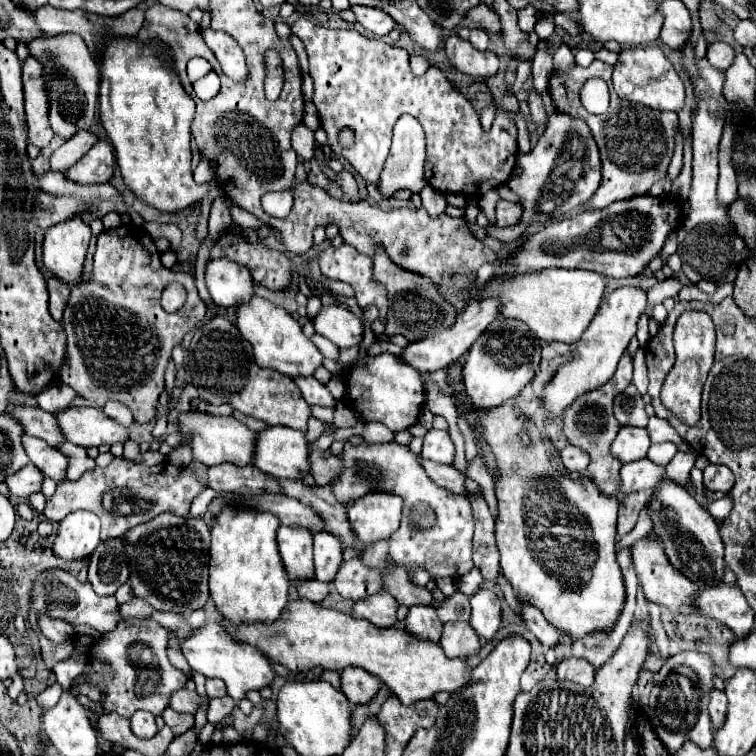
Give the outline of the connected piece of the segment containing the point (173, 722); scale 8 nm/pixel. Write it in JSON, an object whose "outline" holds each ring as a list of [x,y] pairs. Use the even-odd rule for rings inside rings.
{"outline":[[[170,707],[162,713],[162,719],[164,719],[164,723],[166,723],[176,735],[182,735],[184,731],[188,731],[188,729],[194,725],[194,715],[190,715],[190,713],[176,713],[176,711],[172,711]]]}

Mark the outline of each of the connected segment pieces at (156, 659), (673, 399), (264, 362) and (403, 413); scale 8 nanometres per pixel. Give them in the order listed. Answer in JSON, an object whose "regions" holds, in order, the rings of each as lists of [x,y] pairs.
{"regions":[[[[122,617],[114,631],[94,641],[92,655],[84,665],[84,675],[88,677],[86,683],[102,689],[104,711],[130,717],[138,709],[160,715],[168,707],[168,695],[184,687],[188,679],[180,669],[170,665],[166,657],[166,637],[166,629],[154,619]]],[[[686,311],[684,315],[680,315],[674,327],[674,349],[676,349],[676,363],[662,385],[662,403],[684,425],[698,425],[702,387],[714,365],[714,353],[716,353],[716,327],[710,315],[702,311]]],[[[254,295],[250,301],[240,303],[236,307],[236,327],[240,335],[252,345],[256,363],[260,367],[276,369],[288,377],[296,377],[296,375],[312,375],[314,369],[322,365],[320,351],[312,345],[308,337],[304,337],[298,321],[286,309],[270,303],[268,299]]],[[[366,353],[362,365],[350,367],[342,381],[346,385],[346,403],[360,415],[360,419],[378,421],[394,433],[414,425],[424,407],[424,387],[418,371],[390,353]]]]}

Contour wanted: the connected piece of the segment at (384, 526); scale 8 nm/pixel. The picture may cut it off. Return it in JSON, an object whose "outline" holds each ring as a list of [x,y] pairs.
{"outline":[[[372,493],[348,507],[350,527],[358,541],[374,545],[390,539],[400,525],[402,503],[396,495]]]}

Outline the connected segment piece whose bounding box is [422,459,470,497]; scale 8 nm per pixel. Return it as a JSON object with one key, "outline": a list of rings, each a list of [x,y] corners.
{"outline":[[[422,459],[422,465],[436,485],[440,485],[456,495],[470,497],[470,491],[466,489],[466,475],[462,471],[458,471],[454,465],[438,465],[438,463],[424,461],[424,459]]]}

